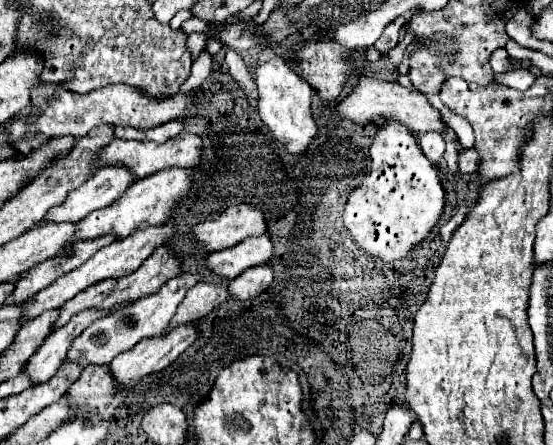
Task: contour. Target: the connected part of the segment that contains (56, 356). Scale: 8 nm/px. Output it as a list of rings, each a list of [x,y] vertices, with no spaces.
[[[85,309],[81,313],[77,313],[75,317],[71,317],[71,321],[49,333],[47,339],[43,341],[43,345],[39,347],[39,351],[35,351],[35,355],[27,361],[27,367],[23,371],[27,371],[31,375],[31,383],[39,385],[45,383],[47,379],[51,379],[57,369],[61,367],[67,349],[71,347],[73,339],[83,331],[83,327],[87,327],[89,323],[93,323],[95,319],[107,315],[107,311],[97,311],[97,309]]]

